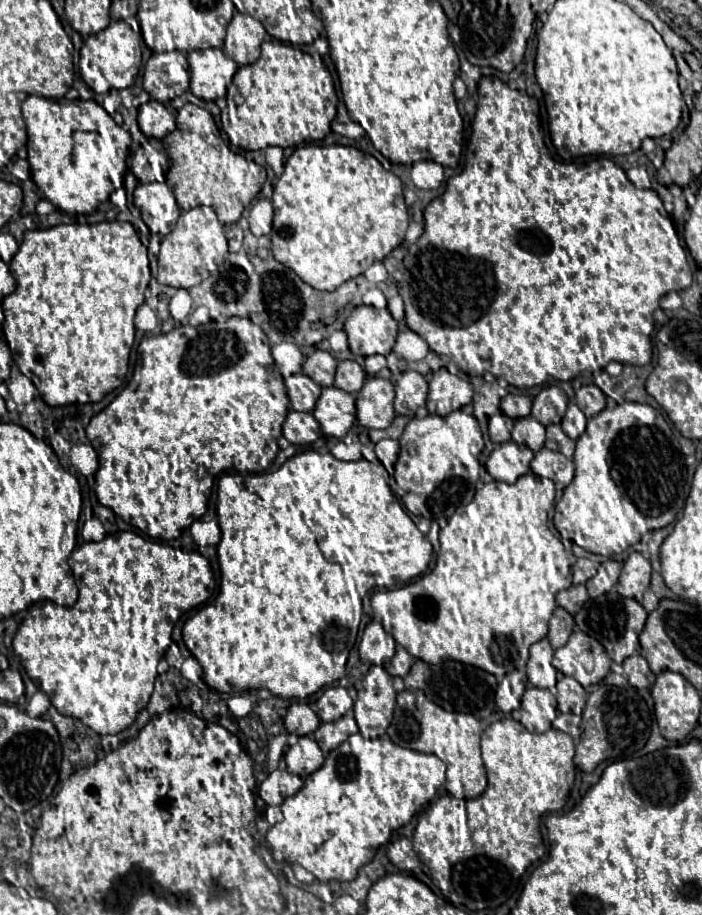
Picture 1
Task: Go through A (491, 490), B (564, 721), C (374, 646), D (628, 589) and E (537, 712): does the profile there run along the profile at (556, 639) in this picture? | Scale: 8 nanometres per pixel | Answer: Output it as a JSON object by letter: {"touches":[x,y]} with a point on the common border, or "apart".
{"A":{"touches":[549,620]},"B":"apart","C":"apart","D":"apart","E":"apart"}

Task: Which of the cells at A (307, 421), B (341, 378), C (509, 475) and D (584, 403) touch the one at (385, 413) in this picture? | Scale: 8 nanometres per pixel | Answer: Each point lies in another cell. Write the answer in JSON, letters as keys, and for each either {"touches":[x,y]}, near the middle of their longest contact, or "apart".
{"A":"apart","B":{"touches":[363,386]},"C":"apart","D":"apart"}

